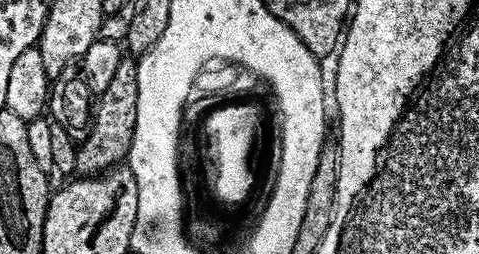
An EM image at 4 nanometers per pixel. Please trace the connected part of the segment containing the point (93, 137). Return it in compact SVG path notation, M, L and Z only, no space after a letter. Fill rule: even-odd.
M132 57L121 58L110 85L95 96L92 104L92 126L88 136L79 140L76 153L76 171L81 176L91 177L101 174L127 160L132 144L132 130L136 124L136 106L138 105L138 69L137 60Z

